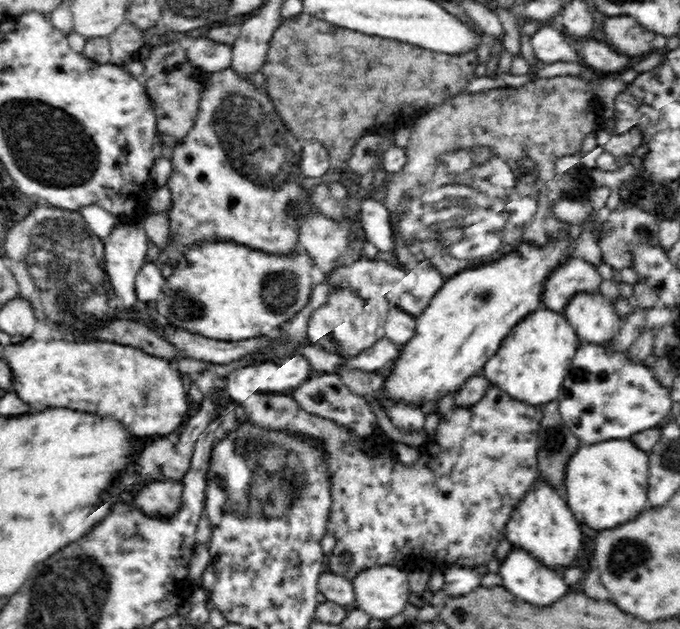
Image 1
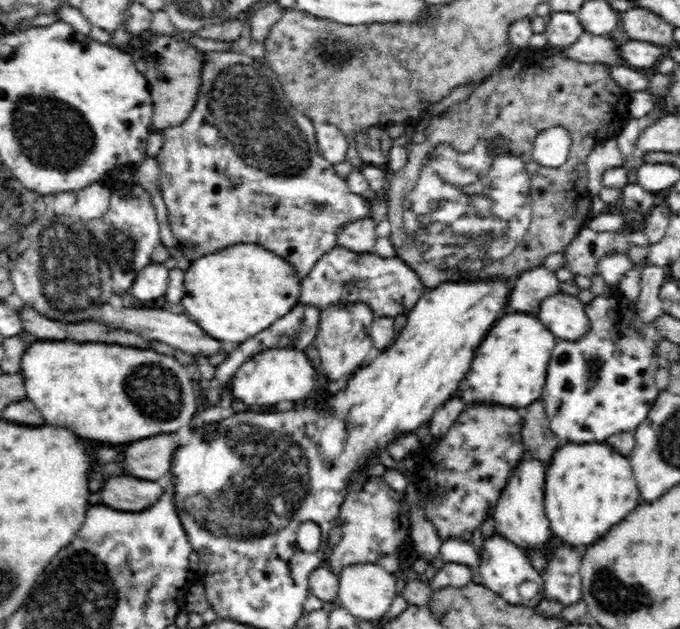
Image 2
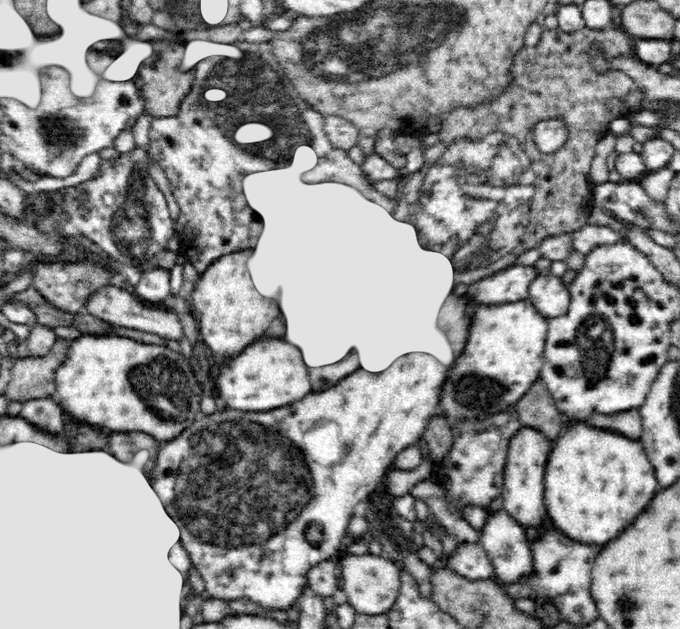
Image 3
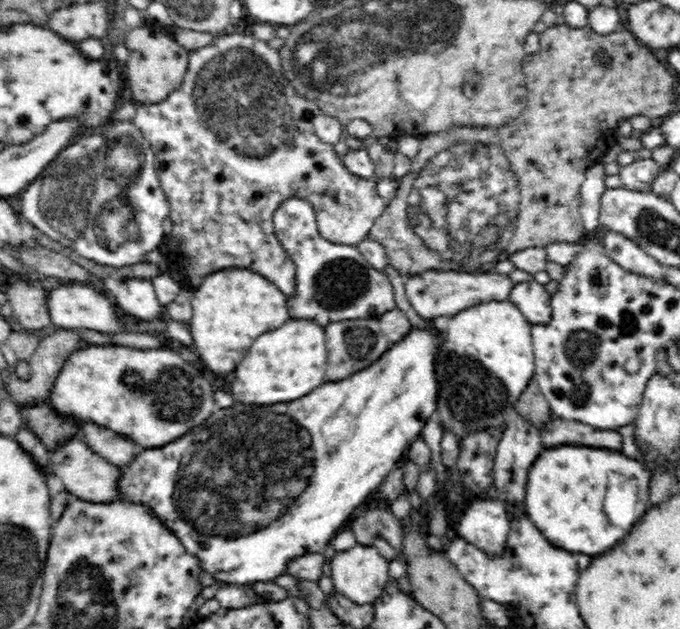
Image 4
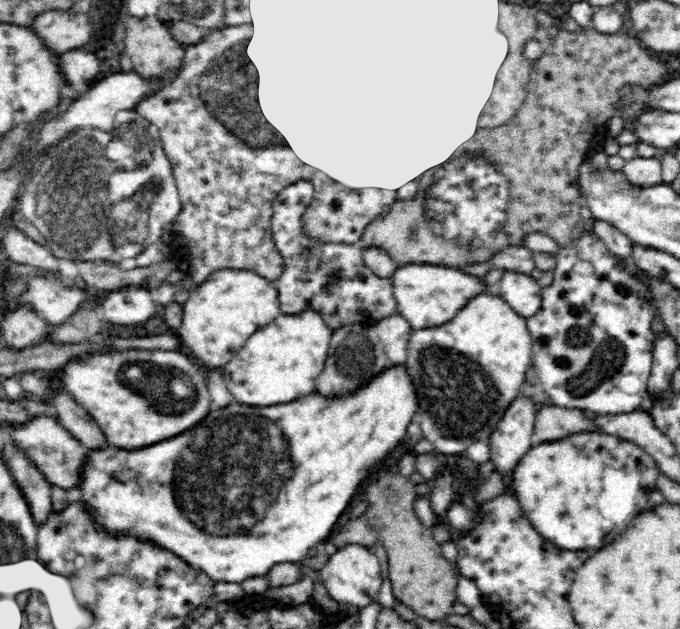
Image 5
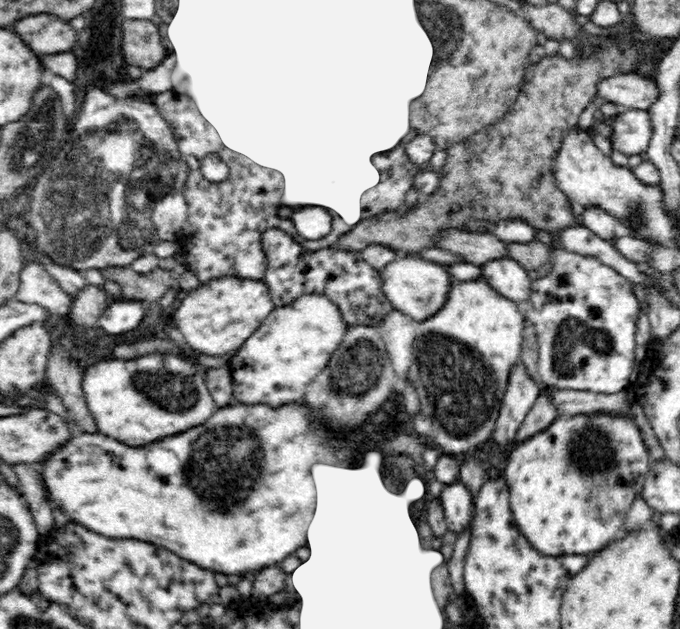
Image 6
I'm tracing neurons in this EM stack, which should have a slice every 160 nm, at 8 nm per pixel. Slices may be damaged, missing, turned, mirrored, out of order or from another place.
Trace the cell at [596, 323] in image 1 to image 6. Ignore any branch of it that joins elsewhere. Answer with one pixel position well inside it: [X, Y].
[507, 277]

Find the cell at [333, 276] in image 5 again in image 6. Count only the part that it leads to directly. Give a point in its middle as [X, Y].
[292, 272]

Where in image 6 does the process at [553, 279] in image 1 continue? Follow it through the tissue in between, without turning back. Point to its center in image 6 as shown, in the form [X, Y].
[417, 287]

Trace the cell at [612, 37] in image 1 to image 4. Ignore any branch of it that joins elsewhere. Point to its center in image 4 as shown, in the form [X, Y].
[657, 25]

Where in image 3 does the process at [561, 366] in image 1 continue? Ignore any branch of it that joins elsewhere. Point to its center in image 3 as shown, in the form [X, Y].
[503, 359]

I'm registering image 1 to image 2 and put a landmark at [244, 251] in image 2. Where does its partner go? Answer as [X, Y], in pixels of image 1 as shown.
[231, 262]

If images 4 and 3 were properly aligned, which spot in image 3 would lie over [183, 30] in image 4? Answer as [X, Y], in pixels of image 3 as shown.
[187, 30]

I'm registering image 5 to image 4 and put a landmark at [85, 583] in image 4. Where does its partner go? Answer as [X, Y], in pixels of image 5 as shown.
[81, 578]

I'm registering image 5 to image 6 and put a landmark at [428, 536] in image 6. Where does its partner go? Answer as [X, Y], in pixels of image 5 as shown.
[426, 529]

